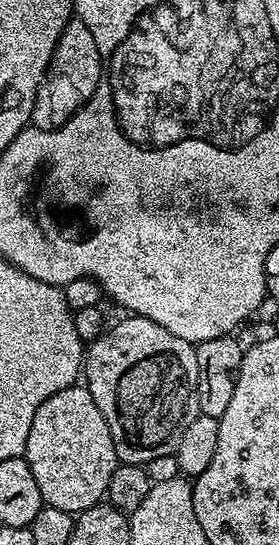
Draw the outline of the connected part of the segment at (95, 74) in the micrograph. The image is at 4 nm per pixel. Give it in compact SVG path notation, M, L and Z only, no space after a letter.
M72 18L58 39L47 73L35 95L31 124L43 131L59 129L95 93L102 76L102 69L103 65L93 34L83 22Z

